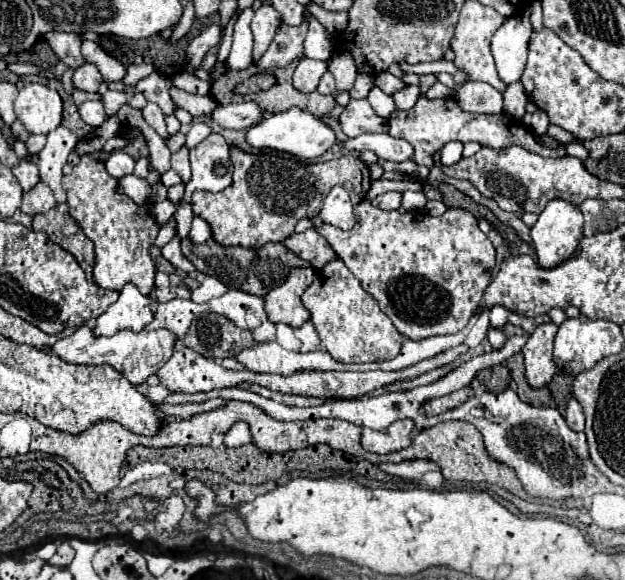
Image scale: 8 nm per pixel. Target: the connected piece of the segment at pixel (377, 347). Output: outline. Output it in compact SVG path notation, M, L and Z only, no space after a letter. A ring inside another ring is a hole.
M334 259L324 269L316 273L316 281L302 294L302 302L312 315L312 323L320 335L320 341L324 343L326 351L340 363L366 363L366 361L388 361L394 359L396 353L402 347L402 335L396 331L392 321L386 313L380 311L376 299L366 293L360 285L360 281L352 275L352 271L340 261Z

